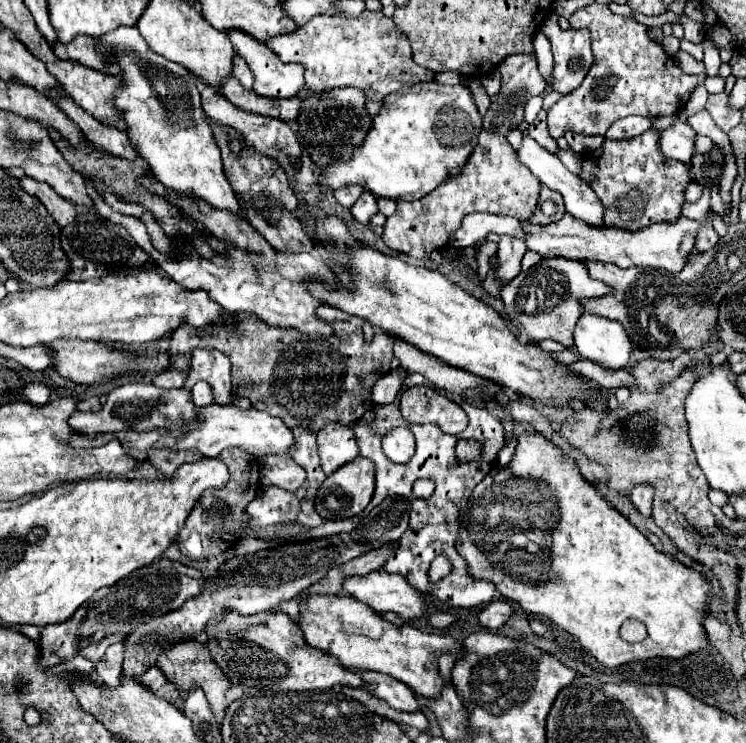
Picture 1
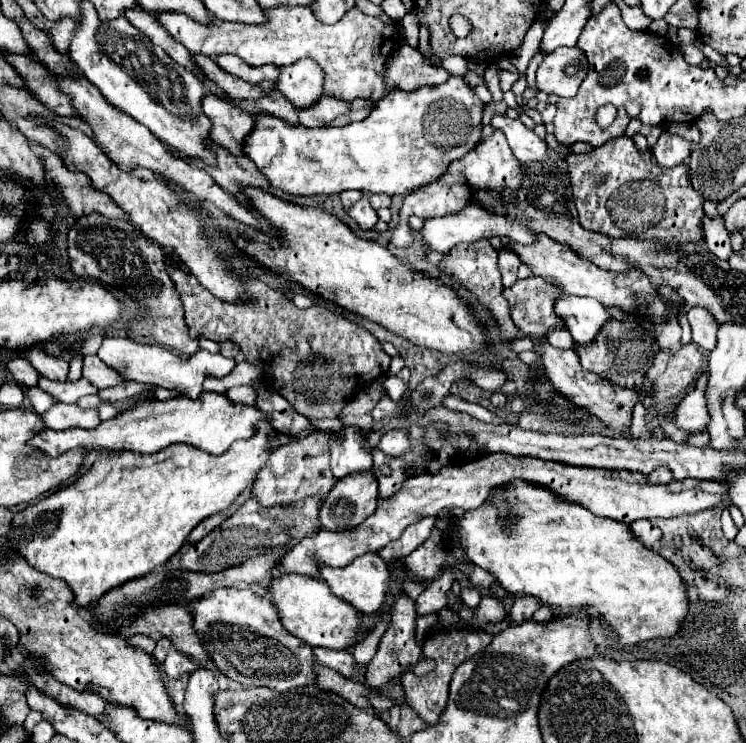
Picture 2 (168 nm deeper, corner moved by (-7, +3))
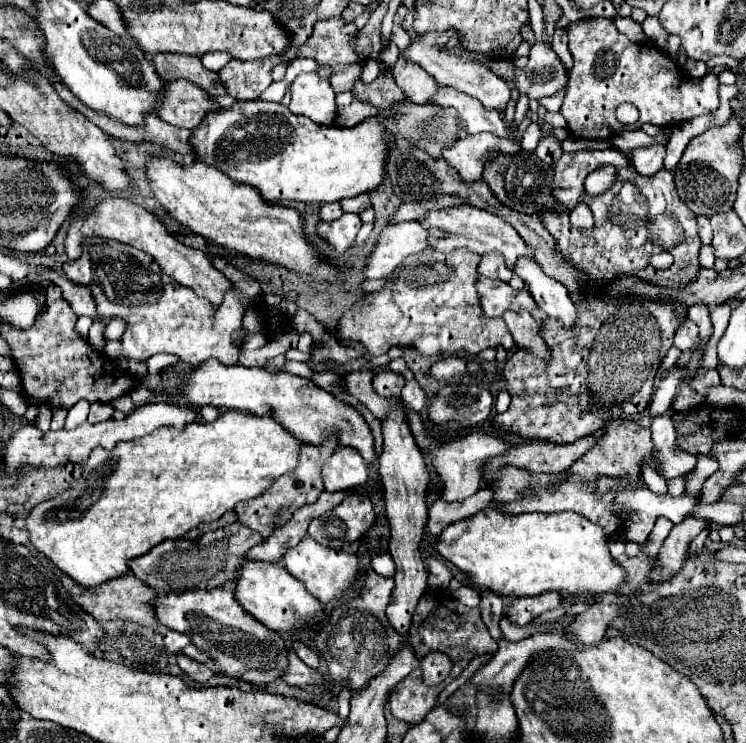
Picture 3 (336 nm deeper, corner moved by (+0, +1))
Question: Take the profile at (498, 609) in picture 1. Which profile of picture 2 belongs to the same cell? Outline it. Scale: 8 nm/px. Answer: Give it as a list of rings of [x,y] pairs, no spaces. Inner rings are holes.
[[[521,596],[511,606],[509,622],[523,624],[523,622],[531,620],[531,616],[535,614],[535,610],[539,610],[539,608],[541,608],[541,602],[537,598],[533,598],[533,596]]]

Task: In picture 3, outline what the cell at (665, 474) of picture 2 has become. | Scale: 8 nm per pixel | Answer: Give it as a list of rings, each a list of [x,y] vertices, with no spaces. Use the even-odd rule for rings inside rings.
[[[668,414],[656,416],[652,420],[652,444],[654,444],[654,458],[656,458],[656,472],[662,478],[676,478],[682,472],[692,470],[696,466],[696,458],[692,454],[686,454],[678,450],[676,442],[676,430]]]

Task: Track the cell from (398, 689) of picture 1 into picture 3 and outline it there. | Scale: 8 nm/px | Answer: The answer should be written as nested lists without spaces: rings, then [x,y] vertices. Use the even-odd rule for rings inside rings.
[[[294,640],[292,642],[292,648],[294,648],[294,652],[300,656],[300,660],[304,662],[304,664],[308,664],[310,668],[320,668],[320,664],[322,664],[322,658],[320,658],[320,654],[314,650],[314,648],[308,648],[304,642],[300,642],[300,640]]]

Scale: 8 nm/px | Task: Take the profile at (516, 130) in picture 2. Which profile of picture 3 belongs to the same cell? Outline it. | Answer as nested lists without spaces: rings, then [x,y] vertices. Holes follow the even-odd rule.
[[[446,88],[440,90],[436,96],[430,98],[430,102],[440,104],[440,106],[452,106],[458,112],[460,122],[468,130],[468,134],[478,134],[478,132],[490,132],[498,138],[506,138],[512,142],[522,142],[516,134],[510,132],[508,124],[502,120],[502,116],[496,110],[484,110],[482,102],[476,98],[456,90],[456,88]]]

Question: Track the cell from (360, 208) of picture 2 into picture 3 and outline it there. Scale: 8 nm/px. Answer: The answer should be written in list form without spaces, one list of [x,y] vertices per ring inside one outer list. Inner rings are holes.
[[[342,214],[342,218],[328,224],[330,232],[326,232],[326,222],[320,222],[318,236],[328,240],[338,252],[344,252],[348,246],[354,244],[360,226],[362,226],[362,220],[358,214]]]

